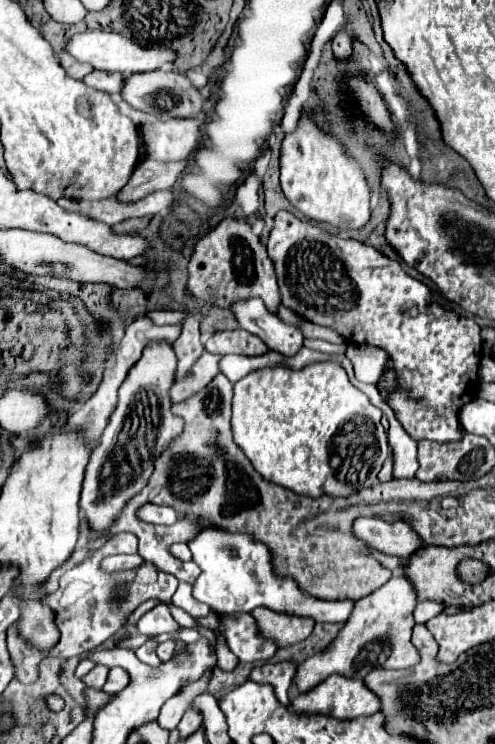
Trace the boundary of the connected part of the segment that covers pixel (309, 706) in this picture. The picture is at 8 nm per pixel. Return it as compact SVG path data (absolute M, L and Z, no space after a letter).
M331 675L321 685L313 687L307 693L301 693L297 699L293 699L293 709L297 713L325 713L329 717L337 719L353 719L353 717L365 717L377 713L381 709L381 699L365 685L363 679L343 677L343 675Z

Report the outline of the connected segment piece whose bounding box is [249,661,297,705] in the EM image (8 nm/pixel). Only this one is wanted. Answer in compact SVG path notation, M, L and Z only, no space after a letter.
M283 661L283 663L265 663L261 667L255 667L249 673L249 681L257 681L257 683L269 683L273 685L279 701L283 705L289 705L289 697L287 691L293 683L293 677L297 673L297 663L293 661Z

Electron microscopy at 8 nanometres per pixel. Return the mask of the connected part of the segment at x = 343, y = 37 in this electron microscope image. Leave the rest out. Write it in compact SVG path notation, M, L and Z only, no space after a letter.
M341 27L341 31L335 35L333 53L337 61L347 61L353 55L353 37L349 35L347 27Z

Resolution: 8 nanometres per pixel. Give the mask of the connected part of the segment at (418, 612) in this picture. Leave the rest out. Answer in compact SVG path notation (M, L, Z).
M421 601L415 609L415 621L417 623L427 623L431 617L439 615L441 611L445 611L445 605L443 603L437 603L437 601Z

